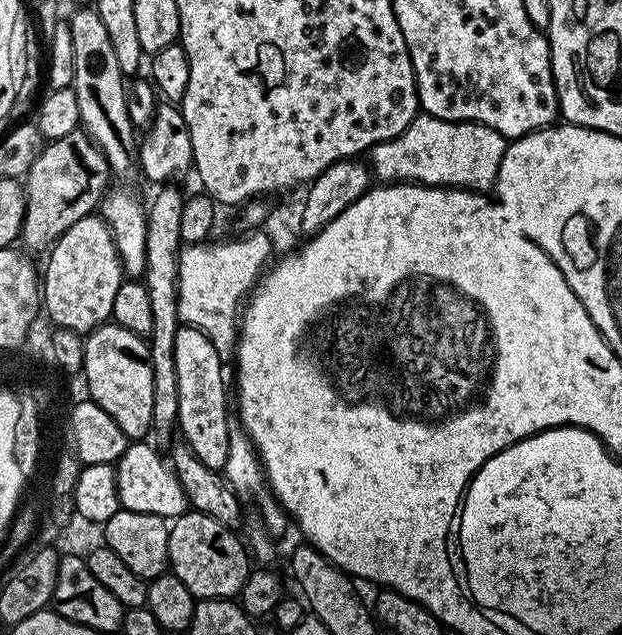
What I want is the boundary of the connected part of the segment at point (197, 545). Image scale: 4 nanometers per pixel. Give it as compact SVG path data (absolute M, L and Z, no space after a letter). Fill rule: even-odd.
M187 510L170 524L170 568L172 569L173 575L178 576L180 578L180 582L184 582L184 586L188 586L188 590L192 590L192 594L195 598L201 598L204 600L220 600L223 598L234 598L241 593L242 583L244 583L247 576L250 575L252 571L252 564L248 559L247 545L243 543L243 541L241 544L234 535L235 533L231 531L231 529L224 527L221 522L219 522L216 518L212 518L207 512Z

